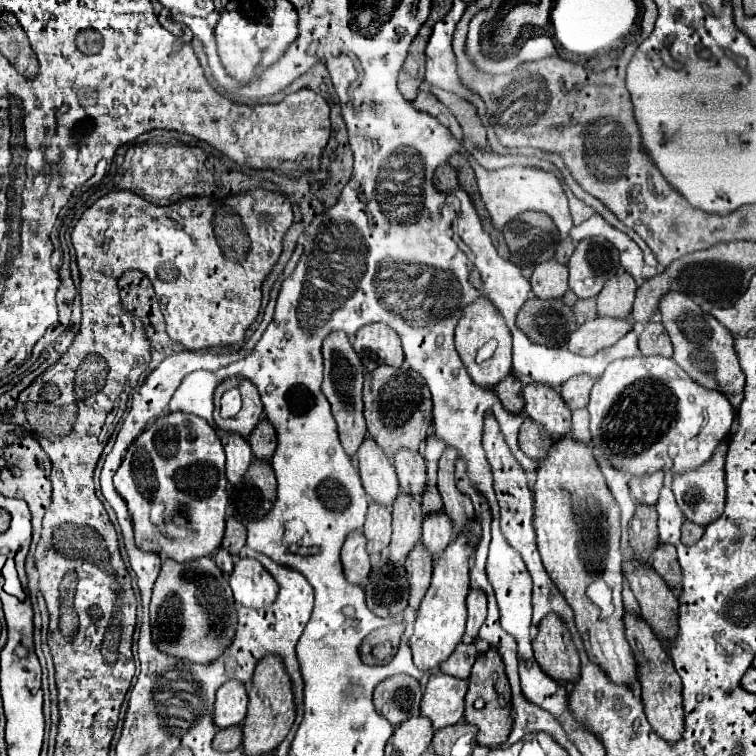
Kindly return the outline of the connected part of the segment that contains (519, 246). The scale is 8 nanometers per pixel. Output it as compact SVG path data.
M524 212L504 226L504 238L516 266L536 266L554 258L558 228L542 212Z

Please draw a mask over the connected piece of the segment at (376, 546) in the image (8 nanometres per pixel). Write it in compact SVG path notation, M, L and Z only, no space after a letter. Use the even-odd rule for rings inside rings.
M372 500L368 506L366 524L362 528L368 538L368 552L380 552L390 544L390 534L392 534L390 522L392 522L390 508Z

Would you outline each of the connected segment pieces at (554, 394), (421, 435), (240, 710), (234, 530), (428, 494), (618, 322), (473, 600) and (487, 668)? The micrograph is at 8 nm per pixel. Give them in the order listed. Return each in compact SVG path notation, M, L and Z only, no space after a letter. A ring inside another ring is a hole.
M526 384L522 388L524 410L538 424L546 426L552 438L560 438L570 430L570 408L562 400L560 392L546 384Z
M386 364L378 366L364 376L364 416L368 434L388 456L400 448L418 450L432 424L432 400L424 378L414 370L392 368Z
M240 680L224 682L216 692L214 724L218 728L240 724L246 716L246 704L248 704L248 692Z
M230 516L226 522L226 534L224 534L222 546L226 546L226 550L230 550L234 556L238 556L238 552L244 544L246 544L246 526L240 520L236 520L234 516Z
M432 482L426 484L426 488L422 492L422 506L424 506L424 510L440 510L442 508L442 498L438 494L436 484L432 484Z
M594 318L578 326L570 336L568 348L582 356L592 356L602 348L616 344L632 330L632 324L624 318Z
M470 590L468 594L468 624L466 624L466 634L468 638L476 638L482 622L486 620L486 594L482 590Z
M490 648L490 650L482 652L476 658L468 682L470 682L470 686L468 686L468 694L466 694L464 720L478 728L478 736L476 738L478 738L480 746L496 748L496 746L500 746L500 744L504 744L508 740L508 734L510 734L510 728L512 728L510 684L508 684L508 678L504 674L504 662L502 662L502 658L498 654L498 648ZM476 698L484 698L486 700L486 708L484 710L476 710L474 708L474 700Z

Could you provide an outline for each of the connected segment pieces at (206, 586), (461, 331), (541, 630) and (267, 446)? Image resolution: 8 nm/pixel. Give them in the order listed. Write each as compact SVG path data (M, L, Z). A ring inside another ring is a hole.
M210 556L184 564L174 560L162 562L152 592L150 618L154 640L162 652L200 664L210 664L226 650L238 622L228 580Z
M486 296L476 298L464 308L464 314L456 326L456 350L468 368L472 380L484 388L496 386L504 380L512 368L512 336L502 314Z
M546 614L538 624L538 634L532 640L534 656L542 670L558 682L574 682L580 670L578 650L568 626L556 616Z
M266 418L260 420L258 426L252 430L252 434L248 436L248 442L252 446L254 456L270 460L274 450L276 450L276 430L274 430L274 426Z

